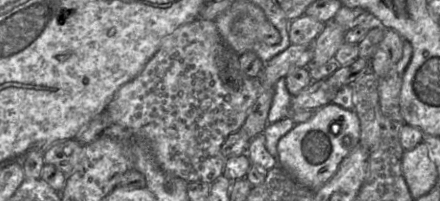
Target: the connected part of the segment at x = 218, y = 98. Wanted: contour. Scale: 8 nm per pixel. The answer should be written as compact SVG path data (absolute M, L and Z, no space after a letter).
M196 19L176 28L162 42L157 52L147 62L143 70L131 81L127 82L115 93L112 100L106 107L112 124L120 125L132 130L139 138L143 139L152 150L156 162L160 168L170 176L181 178L187 182L204 182L212 184L220 176L226 162L226 158L221 154L221 146L226 138L238 131L245 121L248 111L256 101L259 94L266 89L260 85L258 78L250 78L246 76L240 69L238 55L227 45L225 45L214 21Z

